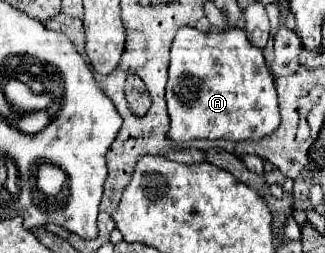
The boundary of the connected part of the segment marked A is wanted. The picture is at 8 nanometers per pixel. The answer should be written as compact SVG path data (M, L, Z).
M181 27L175 35L175 41L171 45L171 65L169 65L169 81L167 81L167 113L169 113L169 131L167 137L175 143L175 145L183 145L187 141L193 139L227 139L227 141L257 141L269 133L273 133L279 127L279 105L277 105L277 91L275 91L275 81L273 75L269 71L269 67L265 65L263 59L263 51L253 47L245 35L243 29L225 29L225 31L211 31L211 33L203 33L195 27Z

